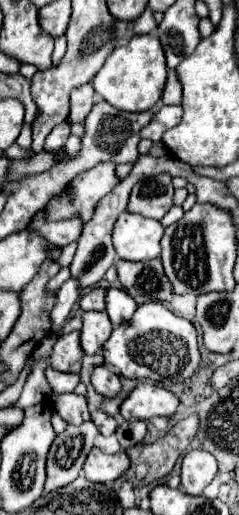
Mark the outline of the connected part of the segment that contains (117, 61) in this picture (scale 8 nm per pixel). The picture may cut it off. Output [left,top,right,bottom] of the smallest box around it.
[93,34,167,112]

